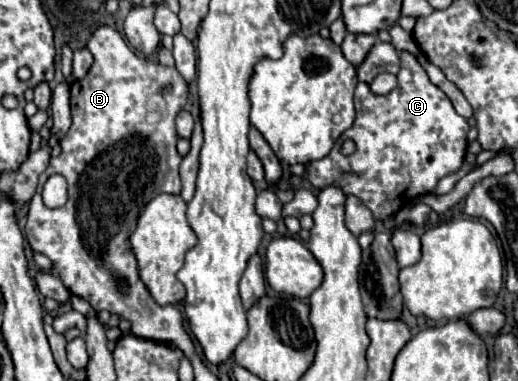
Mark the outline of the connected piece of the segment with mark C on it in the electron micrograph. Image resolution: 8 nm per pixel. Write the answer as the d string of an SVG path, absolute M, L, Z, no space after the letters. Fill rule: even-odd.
M401 50L399 60L401 60L401 70L397 74L399 82L397 88L385 96L377 96L369 90L369 84L359 82L355 88L357 118L353 126L347 132L343 132L343 136L339 136L327 158L313 160L307 164L307 178L317 190L323 190L327 186L337 186L345 194L361 198L361 202L373 212L375 220L385 220L389 216L395 216L413 198L429 194L441 178L457 172L463 166L467 152L467 130L469 130L467 120L459 116L451 106L449 98L435 84L429 82L425 70L419 66L413 54ZM345 140L355 142L355 152L349 156L341 154L341 146Z

